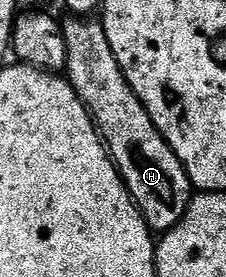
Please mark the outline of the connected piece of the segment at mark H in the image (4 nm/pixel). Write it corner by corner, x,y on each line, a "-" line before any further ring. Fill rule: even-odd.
71,16
62,21
62,27
67,51
65,72
73,90
91,113
123,184
139,207
139,213
156,233
167,232
183,220
193,195
183,163
167,145
135,91
128,86
102,23
95,18

